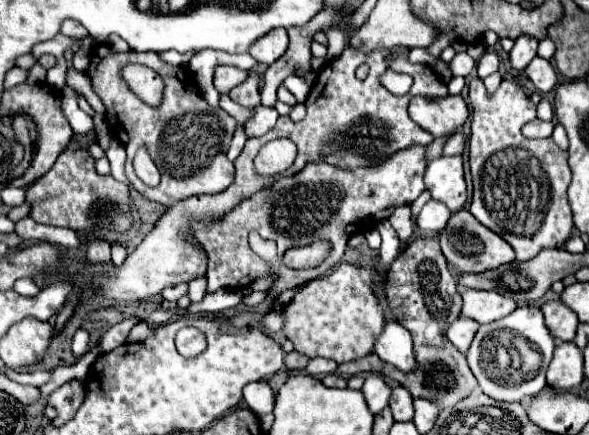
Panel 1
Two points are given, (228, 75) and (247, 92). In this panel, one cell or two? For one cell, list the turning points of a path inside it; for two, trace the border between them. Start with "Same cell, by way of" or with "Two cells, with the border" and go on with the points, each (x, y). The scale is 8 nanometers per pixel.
Two cells, with the border (229, 94), (229, 92), (234, 87), (237, 87), (239, 84), (246, 82), (247, 76), (249, 76), (249, 72)

